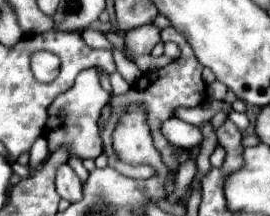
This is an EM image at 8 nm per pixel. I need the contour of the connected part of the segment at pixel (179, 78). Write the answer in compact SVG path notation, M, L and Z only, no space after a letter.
M169 26L169 28L165 28L165 30L161 32L161 40L163 42L171 41L175 42L175 44L179 44L181 56L179 56L173 64L169 64L169 66L157 70L157 72L153 74L153 78L149 78L149 76L139 78L139 80L135 82L135 86L129 88L129 92L125 92L125 94L121 94L121 96L111 96L109 108L111 108L111 116L113 116L113 114L117 116L117 106L125 106L125 104L131 104L131 102L143 102L143 104L147 106L149 118L151 118L153 144L155 144L155 148L161 152L161 158L163 158L163 162L169 166L169 172L171 172L169 178L167 178L167 182L165 182L165 192L167 192L167 196L171 196L171 194L175 192L175 174L177 174L177 168L179 168L179 156L181 156L181 152L183 152L185 148L171 144L171 142L163 136L161 124L163 124L165 120L173 118L175 112L177 112L177 108L201 106L201 104L205 102L205 98L207 98L207 86L205 86L205 82L201 80L201 70L203 70L203 66L201 66L199 60L195 58L193 50L191 50L191 46L189 46L184 36L177 32L175 28Z

